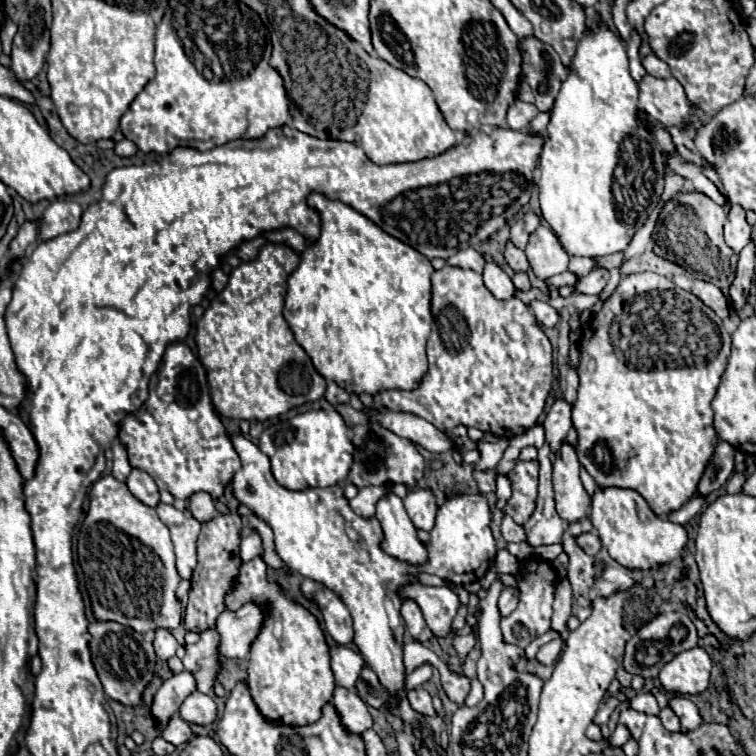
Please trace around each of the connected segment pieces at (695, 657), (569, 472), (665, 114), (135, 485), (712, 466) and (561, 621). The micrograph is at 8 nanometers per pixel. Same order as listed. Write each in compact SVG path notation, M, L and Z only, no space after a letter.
M700 646L690 648L680 652L678 656L674 656L672 662L668 662L662 670L660 670L660 682L664 686L664 690L668 690L670 694L700 694L708 688L710 682L710 668L712 668L712 660L708 656L708 652Z
M562 442L554 460L554 492L556 510L568 522L578 522L590 512L590 498L580 480L580 464L576 458L576 448L570 442Z
M646 74L640 80L638 108L664 126L678 126L690 116L692 104L676 78L654 78Z
M132 468L128 480L126 480L130 492L144 504L148 506L156 506L160 502L160 496L158 496L158 486L154 484L154 480L150 478L148 472L144 470L138 470L138 468Z
M718 440L716 450L698 482L698 488L694 492L694 496L704 496L708 498L710 494L714 494L716 490L724 488L728 478L734 472L734 456L736 456L736 448L730 446L724 440Z
M566 578L560 580L556 586L556 598L554 598L554 616L552 616L552 630L562 634L566 630L566 622L570 618L570 608L572 608L572 590Z

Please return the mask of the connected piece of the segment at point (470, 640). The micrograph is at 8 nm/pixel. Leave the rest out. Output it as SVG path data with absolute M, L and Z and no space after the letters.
M468 634L468 636L454 636L454 650L456 650L456 656L460 658L460 662L466 660L466 656L472 652L474 644L476 644L474 634Z

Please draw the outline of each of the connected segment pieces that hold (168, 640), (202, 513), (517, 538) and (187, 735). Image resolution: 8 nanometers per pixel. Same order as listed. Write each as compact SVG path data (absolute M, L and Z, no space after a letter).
M158 628L156 630L156 638L154 638L154 650L156 650L156 656L160 660L168 660L176 654L176 648L178 648L178 642L176 638L172 636L170 630L166 628Z
M194 492L190 498L188 498L188 510L192 512L192 516L200 522L206 522L206 520L212 520L218 512L214 508L214 500L208 492Z
M504 516L500 530L502 530L502 536L504 536L506 542L524 542L526 540L524 528L518 526L518 524L514 524L514 520L508 518L508 516Z
M174 714L170 718L170 722L166 724L166 728L162 730L162 738L174 746L182 746L186 744L190 738L192 738L192 730L190 730L190 724L184 722L180 718L180 714Z

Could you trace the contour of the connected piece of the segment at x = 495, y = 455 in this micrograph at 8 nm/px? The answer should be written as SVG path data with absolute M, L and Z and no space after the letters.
M502 440L498 442L478 442L478 452L480 452L480 460L476 462L476 468L480 472L486 472L486 470L492 470L492 464L496 464L502 456Z

